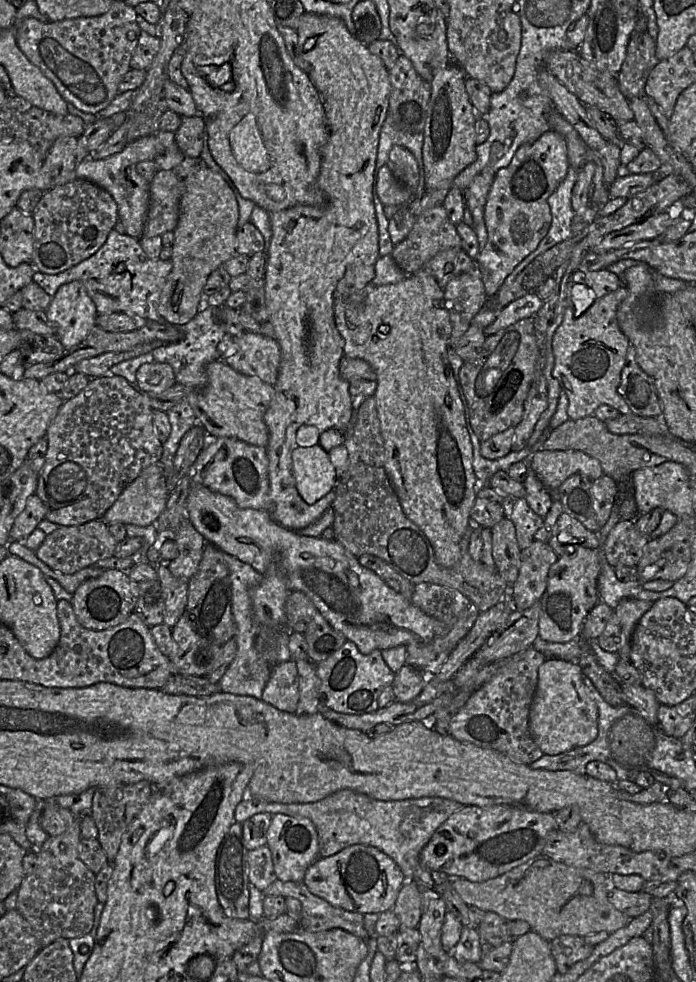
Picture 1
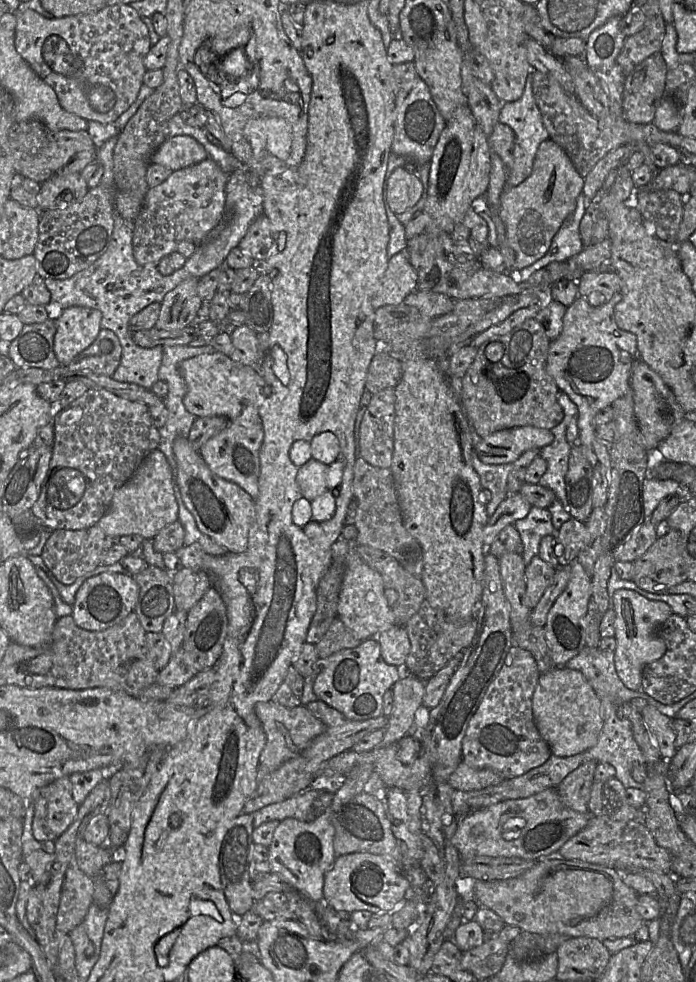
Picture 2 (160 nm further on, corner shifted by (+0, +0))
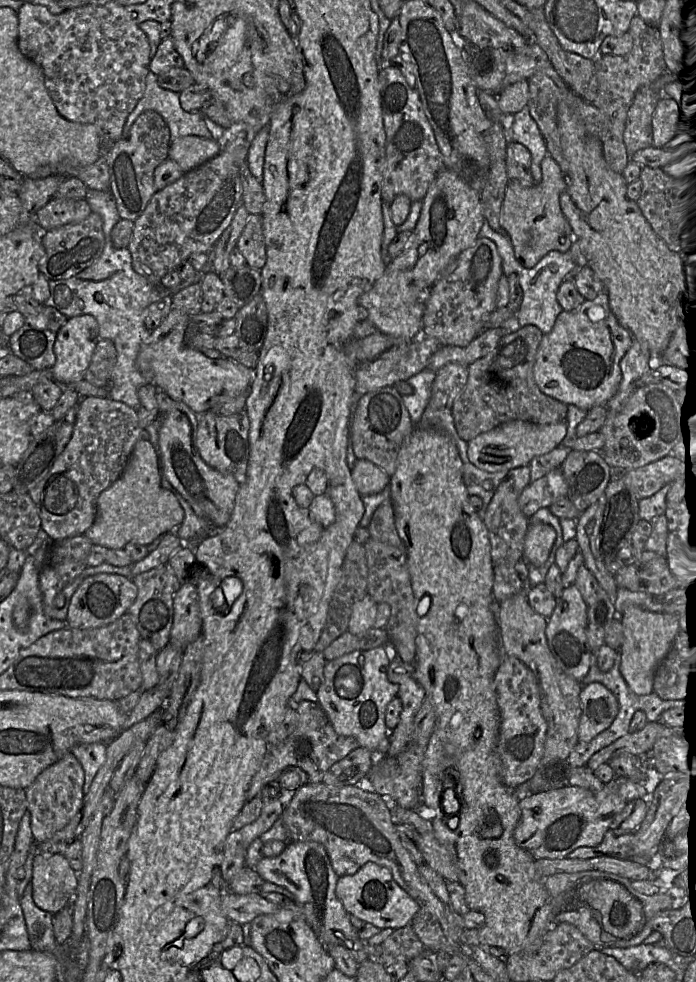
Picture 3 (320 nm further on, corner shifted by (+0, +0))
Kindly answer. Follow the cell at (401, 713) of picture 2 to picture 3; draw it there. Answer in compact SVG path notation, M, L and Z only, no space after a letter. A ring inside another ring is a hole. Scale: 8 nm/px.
M287 842L281 854L263 857L255 867L265 880L283 886L294 895L295 902L302 908L304 917L317 938L327 949L344 946L357 961L369 959L368 940L362 940L358 930L350 921L350 914L335 893L338 876L335 873L324 846L318 842Z

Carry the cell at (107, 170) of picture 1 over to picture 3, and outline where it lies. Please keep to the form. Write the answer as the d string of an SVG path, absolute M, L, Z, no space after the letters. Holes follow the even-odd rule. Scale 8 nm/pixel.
M183 136L170 144L168 158L188 172L217 156L223 148L223 141L199 136Z

